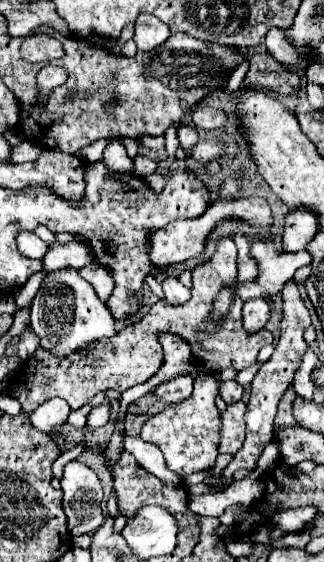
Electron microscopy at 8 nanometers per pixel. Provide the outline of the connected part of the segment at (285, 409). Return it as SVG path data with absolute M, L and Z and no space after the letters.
M290 386L288 392L280 400L280 410L278 410L278 416L276 416L276 424L294 424L294 418L292 418L292 402L294 402L294 398L296 398L296 392Z

